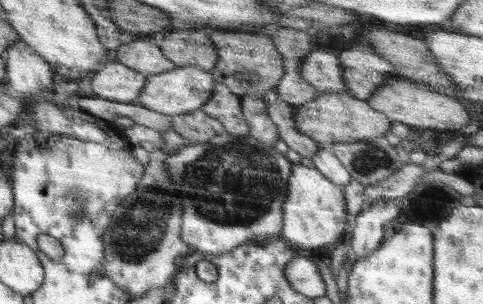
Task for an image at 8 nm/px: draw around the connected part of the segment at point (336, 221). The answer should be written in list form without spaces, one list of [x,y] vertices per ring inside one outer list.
[[[295,163],[291,167],[291,175],[288,179],[288,194],[282,207],[281,234],[294,248],[323,248],[336,244],[348,230],[346,227],[346,207],[343,186],[332,184],[315,167],[308,167],[302,163]]]

